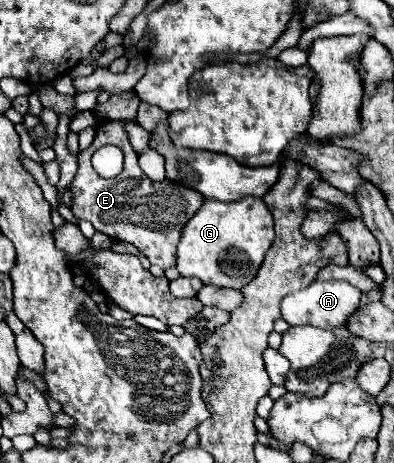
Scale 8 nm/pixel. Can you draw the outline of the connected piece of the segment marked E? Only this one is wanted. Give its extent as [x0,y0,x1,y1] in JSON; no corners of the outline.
[72,121,204,269]

